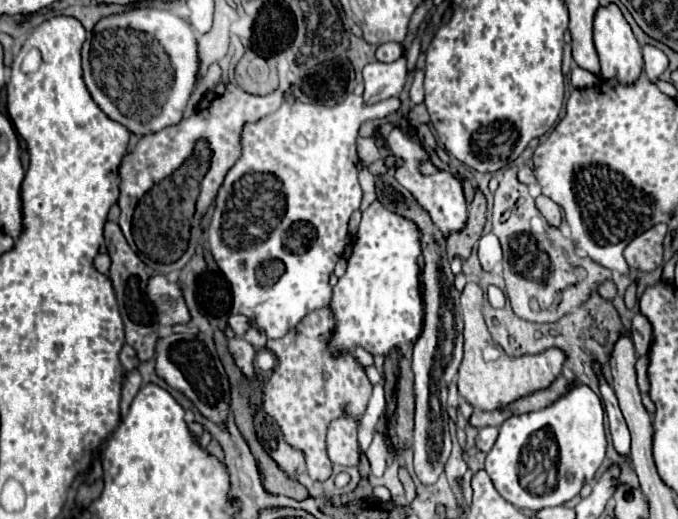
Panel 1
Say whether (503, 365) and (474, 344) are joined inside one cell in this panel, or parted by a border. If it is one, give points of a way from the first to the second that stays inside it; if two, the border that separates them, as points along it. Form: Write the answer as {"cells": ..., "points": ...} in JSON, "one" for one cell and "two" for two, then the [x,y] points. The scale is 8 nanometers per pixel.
{"cells":"one","points":[[482,367]]}

